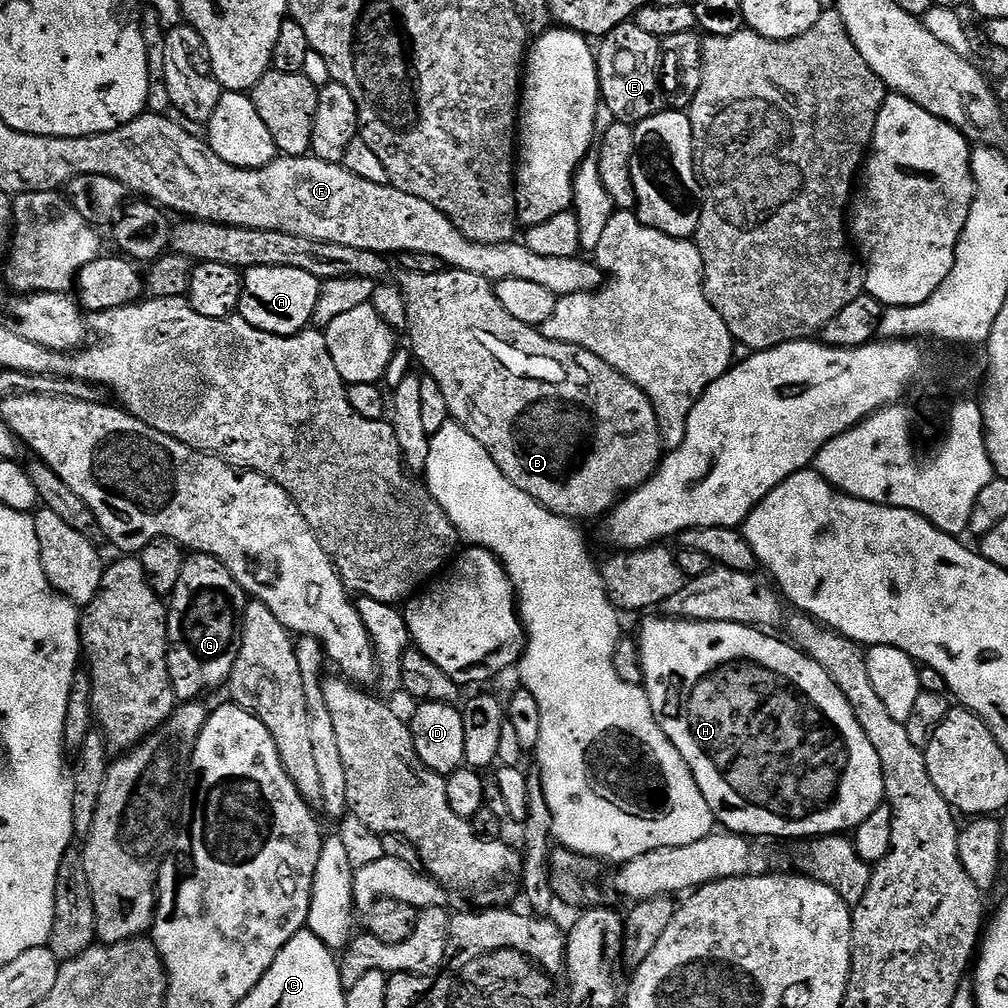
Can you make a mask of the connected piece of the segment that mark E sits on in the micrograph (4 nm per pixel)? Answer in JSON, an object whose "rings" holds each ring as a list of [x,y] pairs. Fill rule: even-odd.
{"rings":[[[629,22],[619,24],[617,28],[610,30],[599,44],[596,52],[596,69],[600,79],[600,99],[606,110],[608,107],[611,119],[635,126],[646,118],[665,111],[661,37],[650,34],[647,28],[640,28],[636,23]]]}

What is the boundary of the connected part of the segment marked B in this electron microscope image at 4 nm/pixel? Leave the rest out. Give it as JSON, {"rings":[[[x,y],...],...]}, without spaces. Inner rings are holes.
{"rings":[[[448,268],[438,274],[422,274],[421,272],[409,272],[403,277],[404,281],[399,281],[398,287],[404,294],[404,305],[406,306],[406,318],[408,327],[406,335],[412,339],[410,351],[414,357],[415,363],[424,367],[422,370],[424,376],[434,378],[446,398],[449,417],[455,423],[464,427],[482,446],[486,446],[486,454],[494,458],[498,470],[518,486],[534,502],[538,502],[546,510],[550,510],[559,516],[565,516],[567,520],[581,522],[580,520],[592,520],[595,516],[600,518],[607,517],[608,513],[620,503],[621,499],[640,488],[655,474],[659,468],[662,459],[662,453],[665,451],[664,441],[660,438],[660,427],[654,406],[650,398],[630,378],[618,374],[614,366],[606,366],[598,354],[590,354],[590,350],[582,350],[576,344],[567,344],[566,342],[554,342],[540,333],[539,327],[518,322],[514,314],[506,311],[506,306],[498,302],[493,281],[486,278],[478,278],[478,274],[470,274],[466,270],[457,268]]]}

